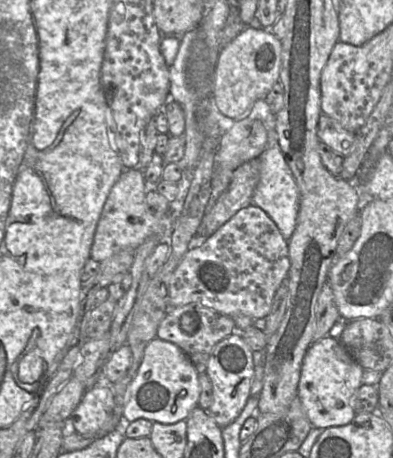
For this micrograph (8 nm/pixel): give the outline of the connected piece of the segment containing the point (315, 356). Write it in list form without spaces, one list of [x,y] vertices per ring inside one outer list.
[[[330,335],[313,342],[302,363],[297,397],[314,427],[325,429],[349,424],[356,412],[352,398],[363,385],[364,368],[348,353],[338,339]]]

